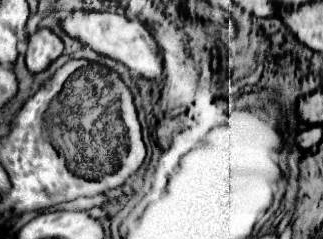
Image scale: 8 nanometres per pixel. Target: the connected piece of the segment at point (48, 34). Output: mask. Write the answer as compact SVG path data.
M37 30L29 36L29 48L27 48L27 68L31 74L39 74L49 68L51 62L55 62L63 54L63 42L59 36L55 36L51 30Z

